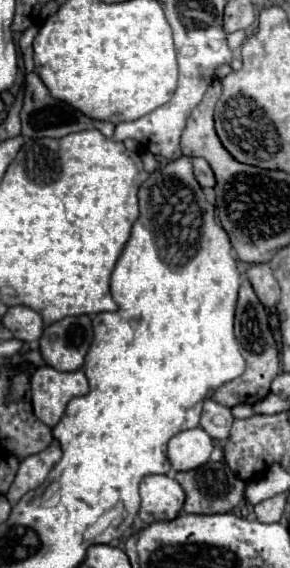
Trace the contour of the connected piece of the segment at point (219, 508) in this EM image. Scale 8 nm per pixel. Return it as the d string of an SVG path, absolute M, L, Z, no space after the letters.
M207 462L195 470L189 470L189 472L177 472L175 480L181 484L181 488L185 490L185 506L183 510L189 512L189 514L225 514L225 512L231 512L243 498L245 498L245 482L239 480L223 462Z

